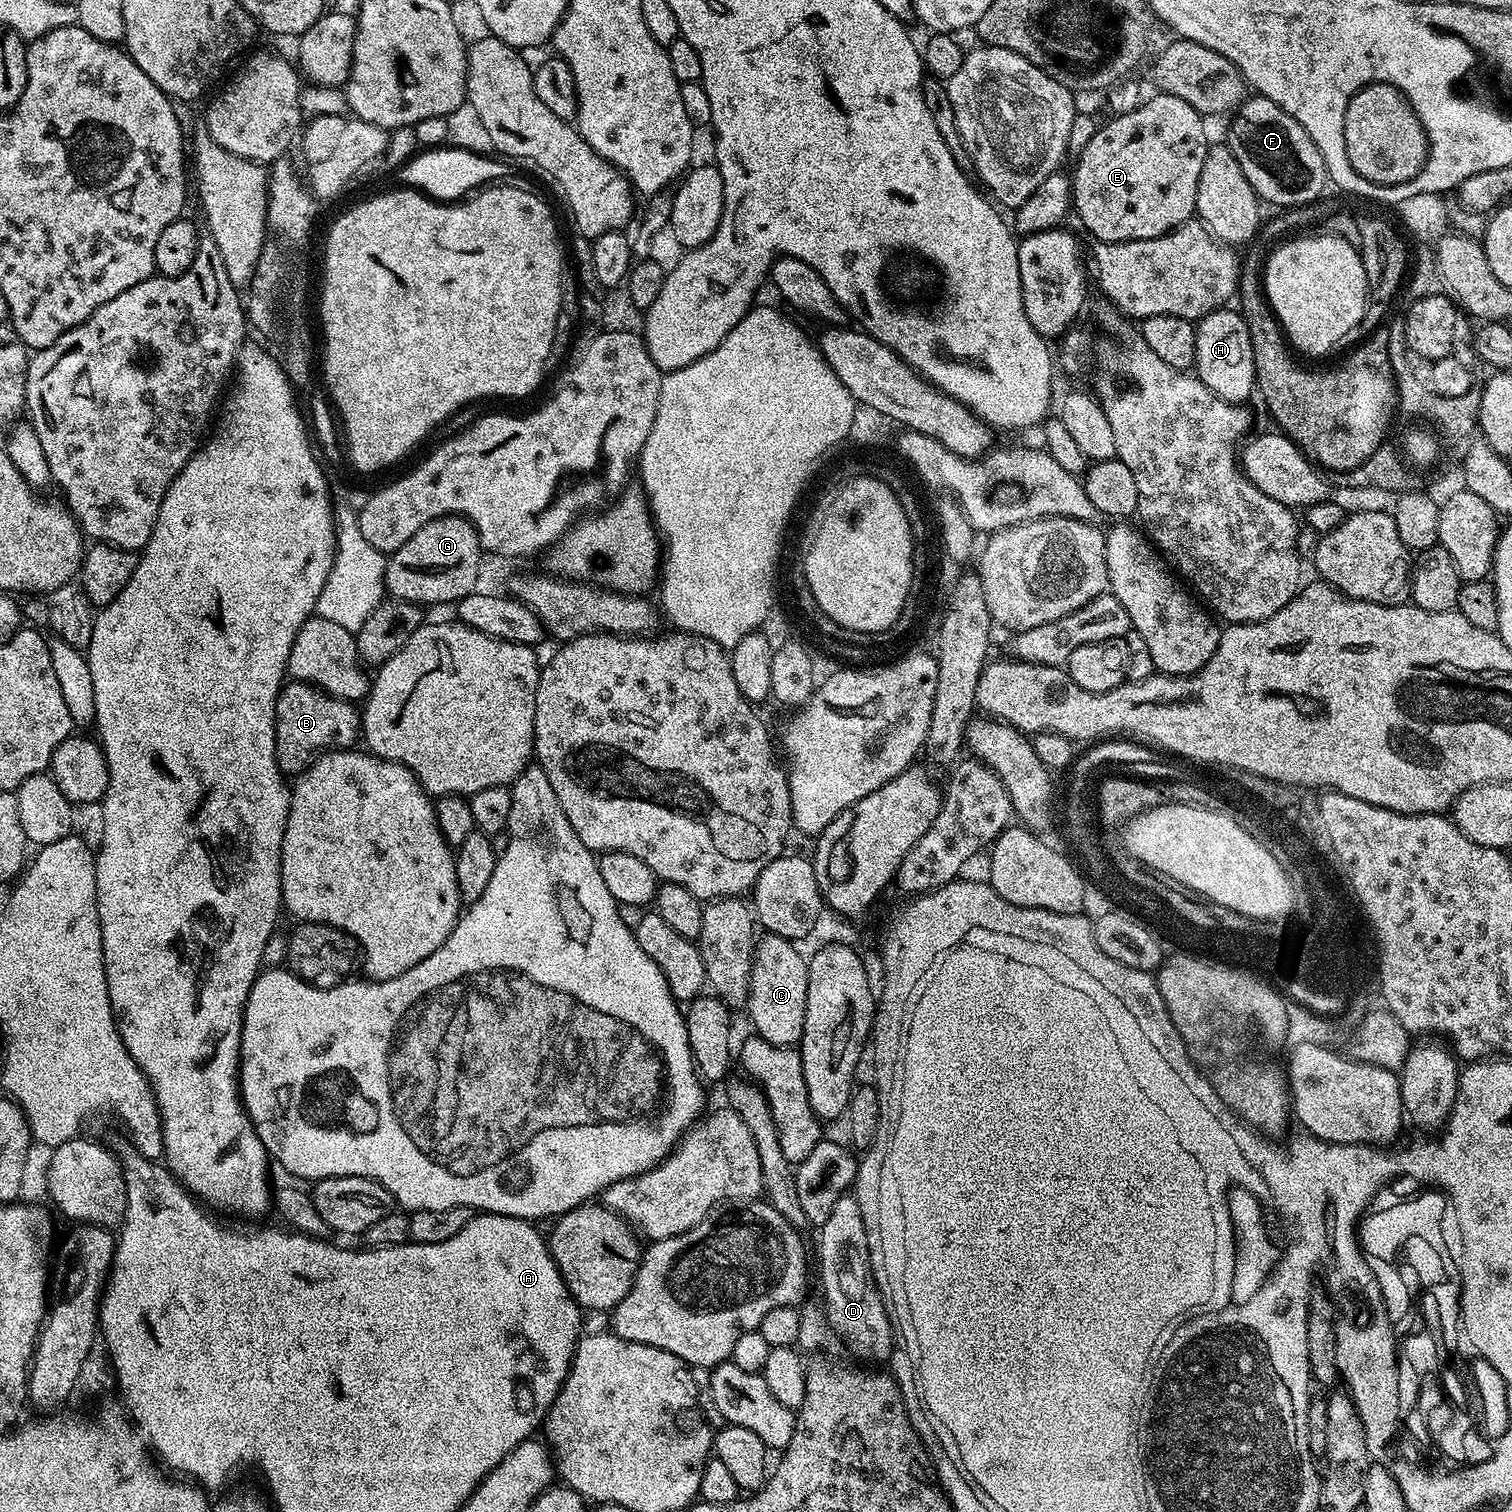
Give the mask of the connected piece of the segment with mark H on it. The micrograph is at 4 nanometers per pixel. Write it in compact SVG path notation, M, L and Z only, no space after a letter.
M1227 307L1216 309L1196 324L1195 375L1218 398L1231 404L1244 404L1256 388L1254 354L1250 342L1248 322L1239 311L1228 312Z

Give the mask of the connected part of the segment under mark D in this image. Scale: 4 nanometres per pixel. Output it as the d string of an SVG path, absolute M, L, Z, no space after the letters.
M855 1195L838 1199L833 1213L820 1226L820 1280L824 1292L822 1304L829 1329L856 1356L872 1362L887 1363L893 1356L892 1324L870 1268L871 1247L866 1242L864 1215Z

